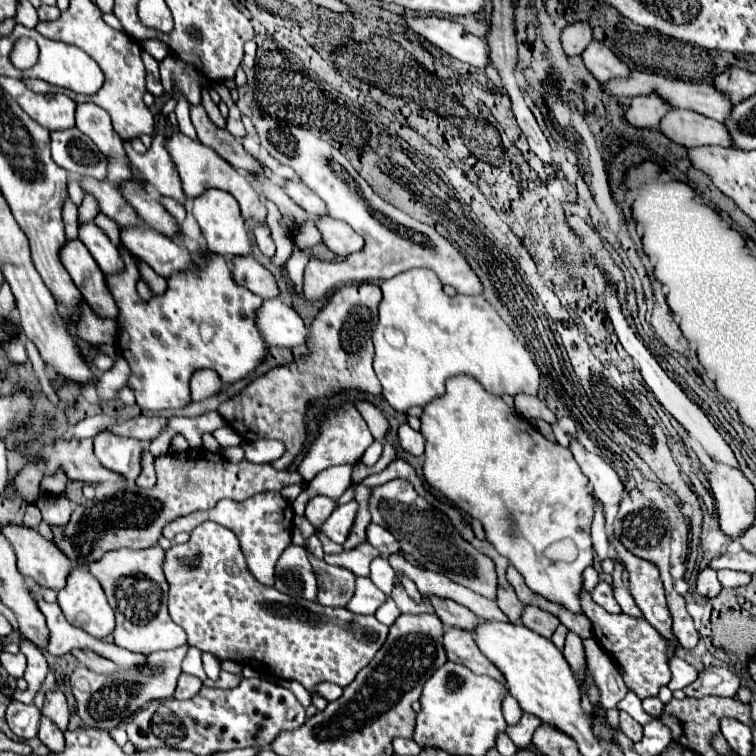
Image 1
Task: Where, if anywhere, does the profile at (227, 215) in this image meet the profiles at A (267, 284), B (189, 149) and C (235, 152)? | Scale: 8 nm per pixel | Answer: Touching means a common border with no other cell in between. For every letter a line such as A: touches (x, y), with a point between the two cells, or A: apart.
A: touches (242, 255)
B: touches (226, 192)
C: apart

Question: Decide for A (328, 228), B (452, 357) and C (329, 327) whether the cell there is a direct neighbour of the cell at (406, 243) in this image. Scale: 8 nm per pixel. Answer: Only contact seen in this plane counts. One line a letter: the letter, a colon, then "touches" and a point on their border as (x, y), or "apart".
A: touches (353, 231)
B: touches (415, 267)
C: touches (354, 283)

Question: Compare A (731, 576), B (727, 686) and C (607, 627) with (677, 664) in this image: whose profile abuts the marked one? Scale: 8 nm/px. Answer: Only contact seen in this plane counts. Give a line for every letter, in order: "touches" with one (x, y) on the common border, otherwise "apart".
A: apart
B: touches (692, 681)
C: touches (669, 668)

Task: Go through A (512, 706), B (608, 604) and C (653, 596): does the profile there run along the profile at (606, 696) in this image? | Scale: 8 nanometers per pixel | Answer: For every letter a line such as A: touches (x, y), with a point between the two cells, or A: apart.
A: apart
B: apart
C: apart

